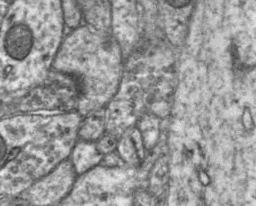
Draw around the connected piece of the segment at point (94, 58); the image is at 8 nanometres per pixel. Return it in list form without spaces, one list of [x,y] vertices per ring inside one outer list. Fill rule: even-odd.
[[[82,23],[63,41],[52,63],[52,69],[74,76],[79,82],[76,111],[84,118],[92,112],[105,108],[118,91],[124,59],[116,39],[110,33],[97,33]]]

